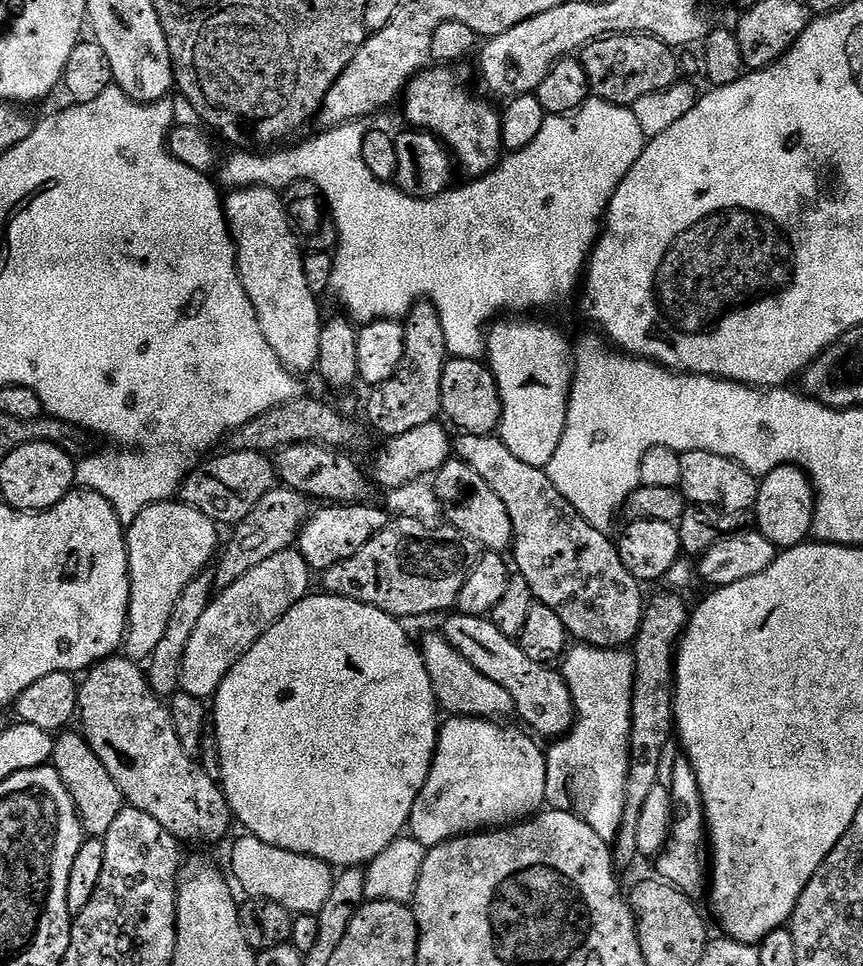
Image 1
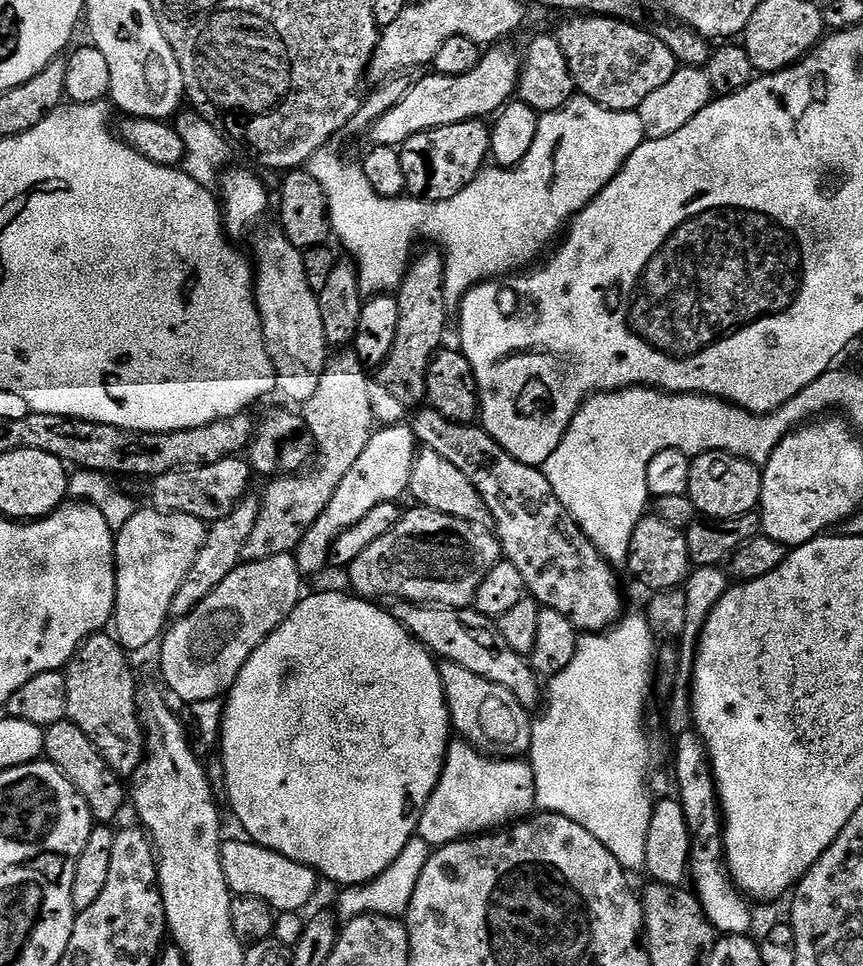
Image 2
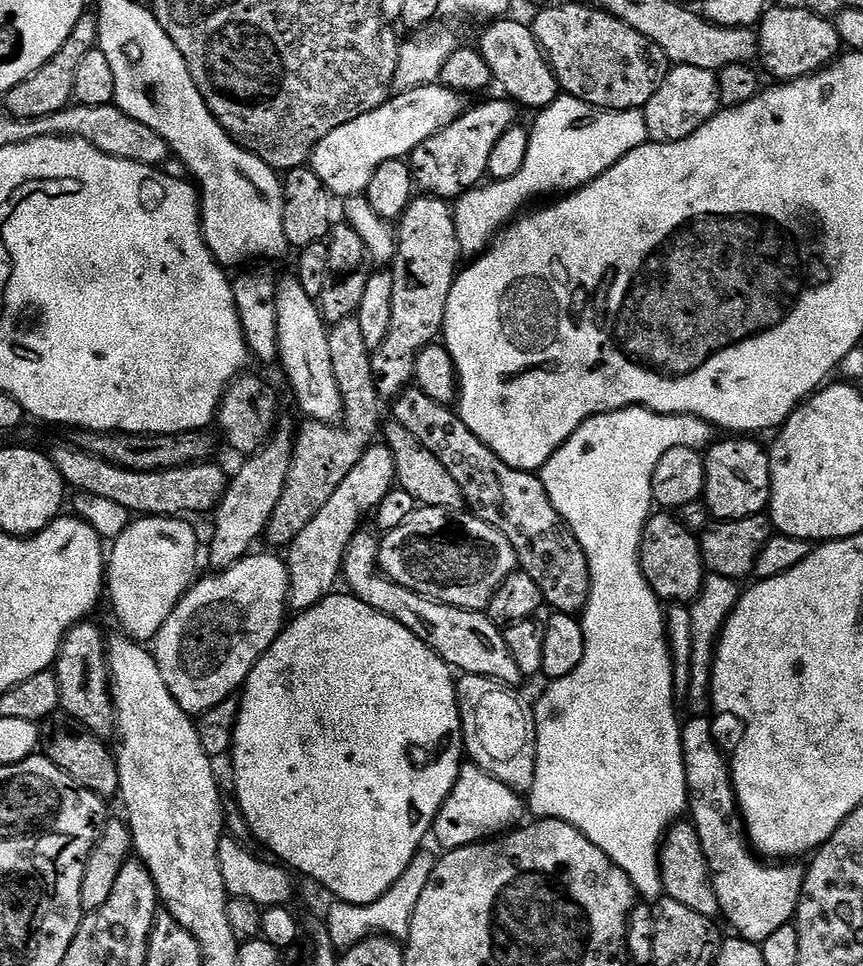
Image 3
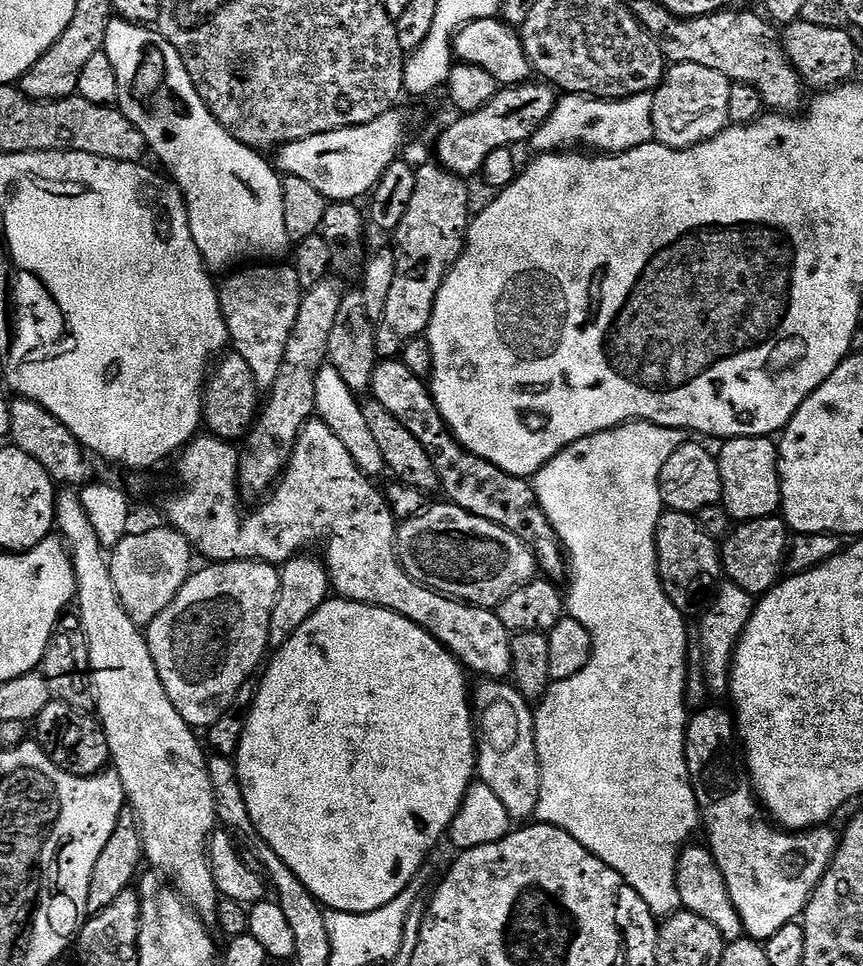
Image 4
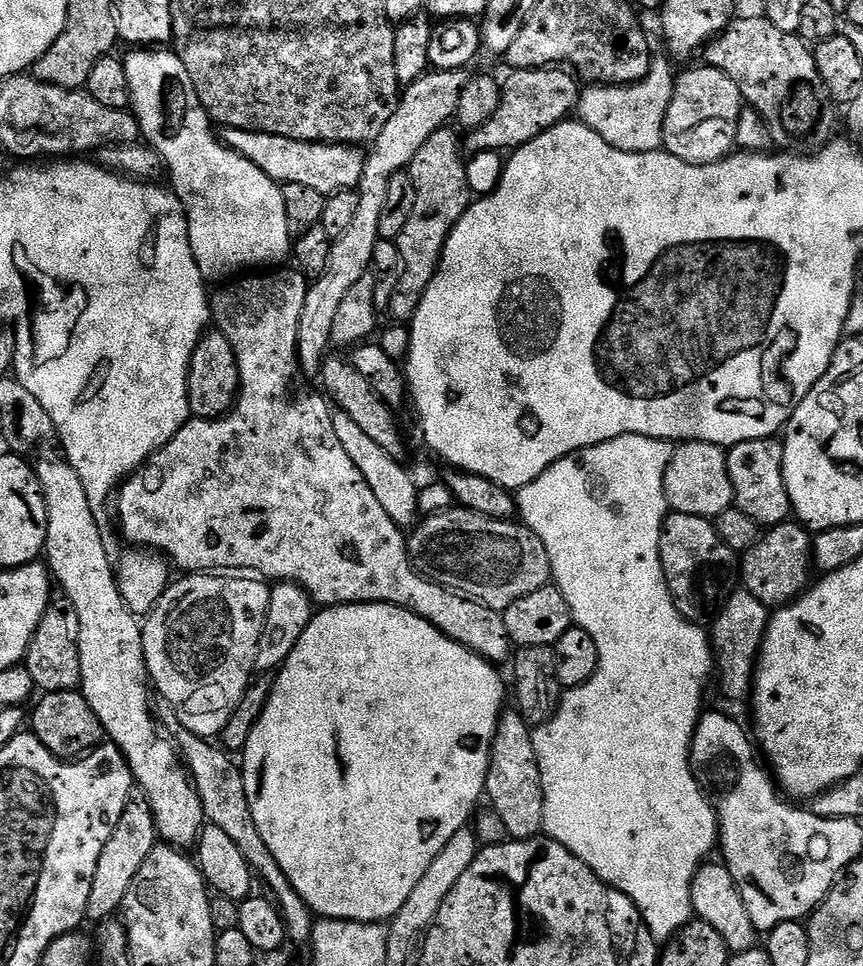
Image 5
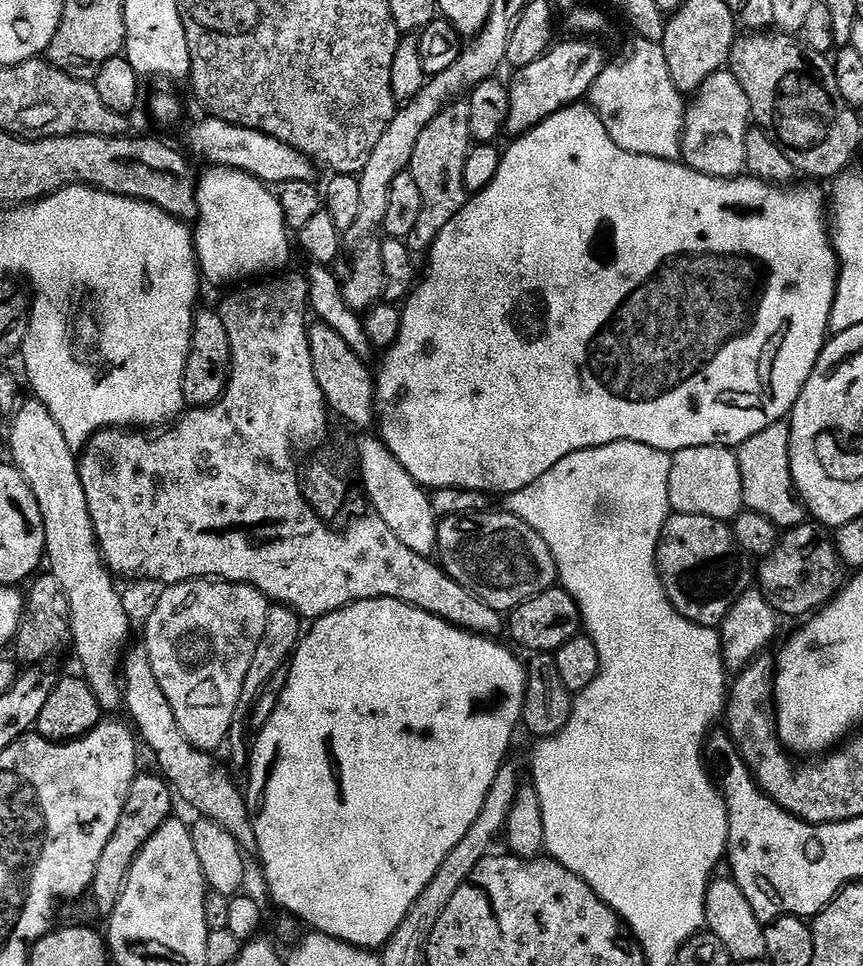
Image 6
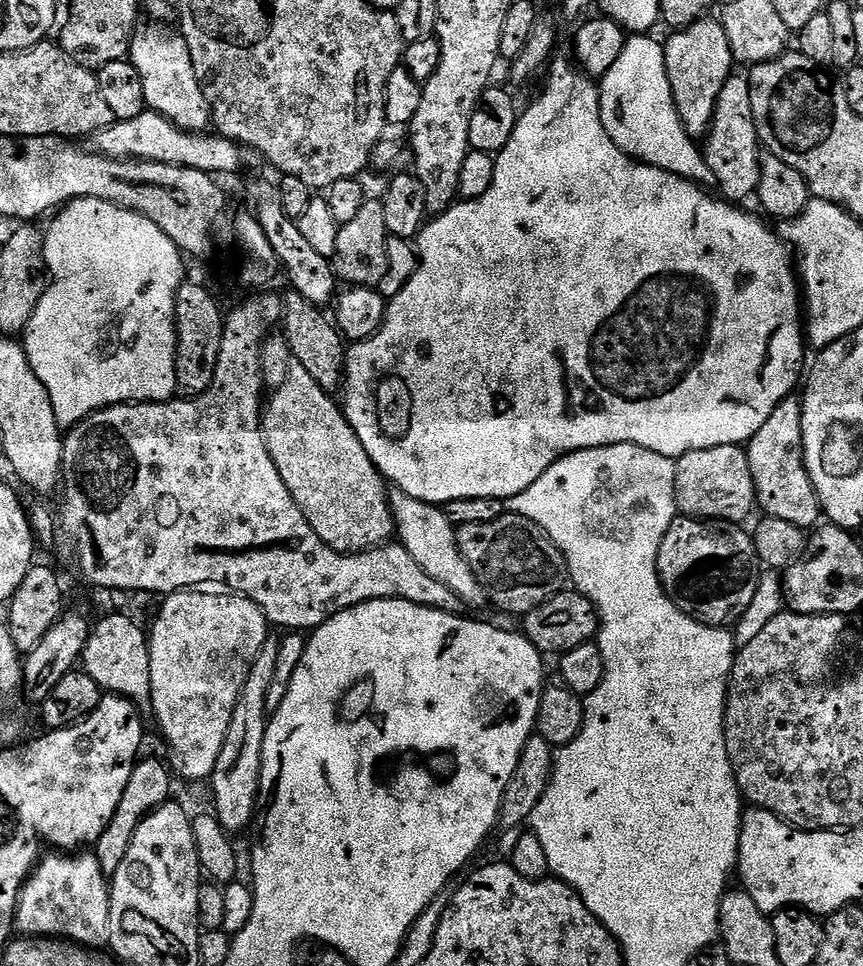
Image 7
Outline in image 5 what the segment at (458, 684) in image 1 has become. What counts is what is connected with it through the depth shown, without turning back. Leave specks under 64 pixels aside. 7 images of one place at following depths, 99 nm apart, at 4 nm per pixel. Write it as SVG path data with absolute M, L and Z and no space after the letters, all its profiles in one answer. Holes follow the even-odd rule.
M508 710L500 717L492 743L486 800L492 803L491 811L502 818L502 826L506 826L508 836L514 840L534 840L544 830L542 774L538 770L532 734L533 729L520 717L519 711Z

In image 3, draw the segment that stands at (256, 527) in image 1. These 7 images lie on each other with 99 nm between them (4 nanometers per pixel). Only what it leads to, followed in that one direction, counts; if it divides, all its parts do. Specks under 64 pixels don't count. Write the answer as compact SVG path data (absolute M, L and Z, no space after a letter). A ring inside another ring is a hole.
M355 316L331 325L328 329L330 342L330 362L334 370L334 378L338 380L338 390L344 399L343 419L348 420L348 429L343 432L336 424L323 424L317 420L305 419L304 425L298 428L294 436L292 461L286 474L286 484L282 490L282 498L278 498L278 506L274 506L274 514L268 523L266 540L276 550L287 549L288 545L310 526L310 518L330 502L330 494L342 486L342 478L358 466L362 454L373 447L375 438L382 428L380 407L382 401L374 386L372 373L372 352L362 338L362 326L358 326Z

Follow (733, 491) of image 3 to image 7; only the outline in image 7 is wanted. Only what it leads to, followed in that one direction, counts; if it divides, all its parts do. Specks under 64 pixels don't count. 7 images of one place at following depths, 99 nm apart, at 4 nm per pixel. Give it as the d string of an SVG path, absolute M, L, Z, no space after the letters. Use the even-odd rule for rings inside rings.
M799 395L787 396L781 404L774 406L774 414L766 418L762 430L748 441L746 451L759 511L762 510L764 516L782 518L782 522L794 522L794 526L805 530L815 529L821 523L822 509L814 482L810 482L810 474L804 465L802 400Z

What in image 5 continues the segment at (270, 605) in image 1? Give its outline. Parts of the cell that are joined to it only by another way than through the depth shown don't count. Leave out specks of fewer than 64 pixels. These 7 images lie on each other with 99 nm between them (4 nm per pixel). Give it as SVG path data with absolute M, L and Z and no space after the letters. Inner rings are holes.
M188 574L180 579L184 580L178 581L177 584L176 581L169 583L162 598L155 604L152 611L147 613L146 619L143 621L144 665L148 667L148 679L154 685L155 691L156 688L160 691L159 699L170 702L180 726L193 732L195 736L216 738L223 733L226 722L230 722L230 714L234 714L234 706L238 706L238 702L242 702L242 694L254 679L258 638L262 638L262 626L266 622L266 614L270 606L270 588L263 579L249 578L244 574Z

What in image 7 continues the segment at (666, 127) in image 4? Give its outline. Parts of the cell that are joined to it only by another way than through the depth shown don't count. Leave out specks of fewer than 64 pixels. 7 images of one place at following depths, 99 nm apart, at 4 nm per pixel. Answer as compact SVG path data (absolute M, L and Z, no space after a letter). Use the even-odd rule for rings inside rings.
M733 74L728 77L728 81L722 86L722 94L718 94L718 106L714 110L714 118L712 119L712 127L708 129L708 134L706 139L702 144L702 151L704 153L704 161L710 166L710 170L714 170L714 178L716 179L716 184L718 188L721 188L723 195L727 197L729 201L732 202L744 202L744 200L749 196L749 198L755 197L756 190L760 186L760 157L762 155L762 145L760 142L760 137L756 134L756 123L754 122L754 106L750 106L750 86L748 85L747 79L743 75Z

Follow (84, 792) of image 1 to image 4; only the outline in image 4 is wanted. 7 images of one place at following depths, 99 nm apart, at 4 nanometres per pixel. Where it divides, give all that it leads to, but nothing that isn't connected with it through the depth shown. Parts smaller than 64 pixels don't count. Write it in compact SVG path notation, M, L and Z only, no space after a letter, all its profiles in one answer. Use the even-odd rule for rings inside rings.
M55 698L43 708L42 714L34 722L36 728L35 743L40 749L66 774L75 776L96 776L109 767L112 755L110 746L106 742L104 727L100 725L95 715L89 714L85 709L75 708L66 702Z

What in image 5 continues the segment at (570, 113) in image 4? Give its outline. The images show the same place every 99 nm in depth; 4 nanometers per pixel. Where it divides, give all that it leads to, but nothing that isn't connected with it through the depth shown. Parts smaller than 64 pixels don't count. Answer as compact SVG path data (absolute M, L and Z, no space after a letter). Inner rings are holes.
M653 59L644 80L636 84L602 84L581 91L578 119L610 146L623 152L658 152L664 143L664 123L672 97L674 71L666 61Z

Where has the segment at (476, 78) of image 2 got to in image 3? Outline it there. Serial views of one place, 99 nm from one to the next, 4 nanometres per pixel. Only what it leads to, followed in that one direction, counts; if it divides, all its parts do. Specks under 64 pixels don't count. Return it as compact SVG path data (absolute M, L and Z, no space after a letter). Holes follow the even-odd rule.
M439 82L397 92L389 96L385 104L370 110L370 114L362 114L354 118L354 122L330 130L312 152L311 170L322 178L333 197L351 198L367 193L370 178L374 178L382 162L411 157L414 149L422 146L426 138L434 138L438 130L446 130L450 122L466 111L464 100L465 93L450 90Z

